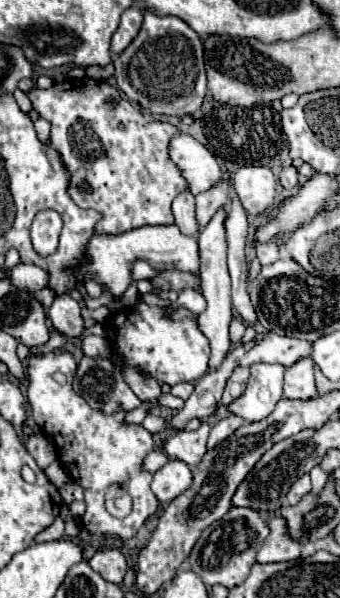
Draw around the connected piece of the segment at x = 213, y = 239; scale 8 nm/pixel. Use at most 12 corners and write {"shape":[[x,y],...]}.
{"shape":[[226,208],[198,234],[208,308],[196,316],[210,370],[228,356],[232,320]]}

